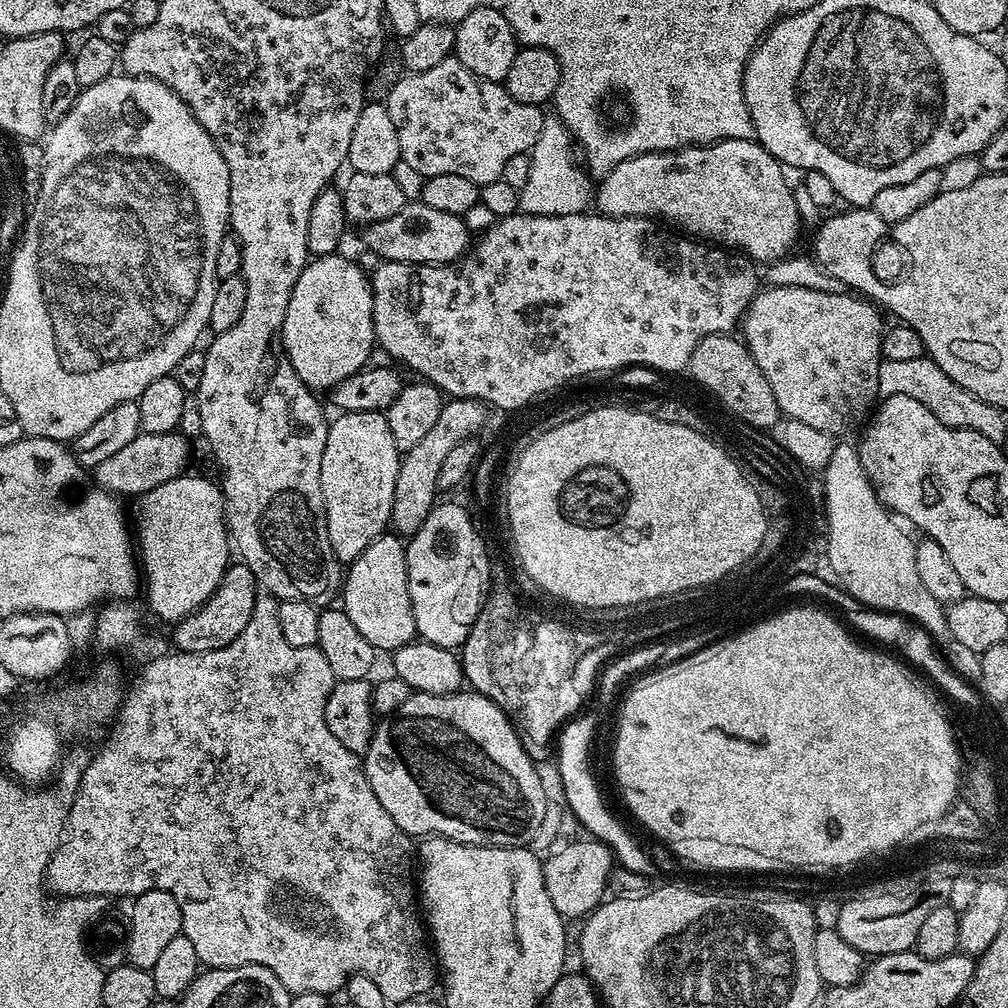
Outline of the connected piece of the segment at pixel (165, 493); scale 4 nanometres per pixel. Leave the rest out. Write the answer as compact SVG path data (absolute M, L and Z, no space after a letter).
M191 474L180 476L176 480L170 482L162 482L162 486L154 486L154 490L145 492L143 496L139 497L136 508L136 524L134 520L134 540L138 545L138 564L142 569L142 588L148 591L148 604L152 607L152 612L160 620L169 620L175 622L183 620L185 616L189 616L191 612L202 607L210 598L210 594L214 592L217 586L222 582L224 571L230 566L230 559L228 560L228 548L230 552L230 537L228 529L224 523L224 493L219 483L211 484L208 480L195 480Z

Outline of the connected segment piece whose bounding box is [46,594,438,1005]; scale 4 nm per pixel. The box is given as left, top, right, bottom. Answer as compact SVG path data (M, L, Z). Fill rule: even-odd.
M257 595L254 612L250 614L250 620L246 622L246 630L242 630L242 634L238 634L238 638L234 638L234 642L230 642L230 646L222 646L218 650L210 650L202 654L172 650L168 655L147 661L141 667L144 669L133 678L132 685L129 688L127 685L126 691L123 693L119 709L107 729L107 731L109 730L108 741L97 752L94 752L82 774L76 797L70 806L70 814L64 823L64 834L60 837L60 845L56 847L56 852L48 863L47 887L53 893L56 891L55 895L60 898L65 896L106 896L109 898L128 896L127 898L135 898L150 890L162 890L166 894L170 894L174 898L174 902L178 902L178 910L182 910L182 934L186 938L190 938L190 943L193 944L200 963L205 969L237 968L251 964L262 966L266 970L270 970L270 974L274 974L274 978L278 978L278 982L282 982L282 986L286 986L289 994L313 992L328 996L333 994L332 992L338 991L339 988L341 991L347 985L348 977L355 974L370 978L370 982L374 982L374 986L378 986L378 990L382 990L385 1001L391 1002L393 1005L398 1002L427 997L431 993L428 991L431 990L432 983L435 980L437 983L438 968L434 963L434 952L430 947L429 937L426 935L426 925L422 919L421 909L418 907L418 888L414 883L413 837L409 836L407 832L403 832L398 826L398 822L394 822L394 818L390 818L390 814L386 814L386 810L382 810L382 802L378 802L374 790L370 790L370 782L364 773L361 757L355 752L346 750L346 746L342 746L342 742L338 742L338 738L334 738L334 734L330 734L330 726L326 726L326 698L330 698L332 687L338 683L336 675L330 670L330 662L326 662L326 654L322 654L320 647L290 646L290 642L286 642L286 638L282 638L282 628L278 626L277 603L274 596Z

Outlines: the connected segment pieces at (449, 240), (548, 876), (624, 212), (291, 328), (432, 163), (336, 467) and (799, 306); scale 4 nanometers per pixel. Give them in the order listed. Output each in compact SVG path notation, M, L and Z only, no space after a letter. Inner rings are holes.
M406 202L398 214L390 214L390 218L382 218L382 222L374 222L363 229L364 244L380 256L381 261L393 260L403 264L451 264L459 261L470 247L468 240L468 228L465 217L446 214L446 210L434 210L434 206L426 206L422 202Z
M583 839L576 840L565 848L557 847L548 857L553 856L543 861L546 894L550 894L554 910L558 910L558 914L565 918L584 918L594 911L605 899L614 871L612 851L600 840Z
M755 139L718 140L714 144L697 144L687 148L678 148L675 152L644 152L641 156L633 156L618 162L618 166L614 166L614 170L610 170L603 176L599 181L600 189L597 187L594 192L594 208L601 216L663 218L669 225L683 230L689 237L699 238L701 241L711 242L713 245L735 250L737 253L747 256L749 260L767 266L773 261L787 257L793 251L791 249L792 243L800 236L800 212L796 209L796 196L792 193L791 186L784 181L784 172L786 173L785 165L774 159Z
M340 255L309 259L298 282L294 282L290 306L286 306L286 318L282 326L284 353L298 378L307 388L313 390L330 390L335 384L340 384L342 378L350 378L350 374L359 372L369 363L368 355L371 354L372 348L374 352L376 344L372 317L372 285L369 277L354 261Z
M455 55L447 56L445 60L438 62L438 66L433 66L430 70L409 72L401 75L399 82L394 86L394 90L390 90L386 103L388 105L390 118L394 122L394 130L398 130L400 158L405 165L408 163L409 166L420 175L420 178L445 176L446 174L462 174L462 178L470 178L470 182L481 186L501 179L501 177L505 175L504 167L506 167L515 156L522 155L523 157L531 151L538 139L539 131L542 130L543 118L545 116L545 113L541 111L537 105L517 102L515 98L510 98L510 94L505 90L503 83L495 84L494 82L483 80L474 74L470 74L470 70L466 70L466 66L462 66L462 62L458 62Z
M340 412L337 417L329 423L326 450L322 450L322 498L330 546L341 565L347 566L357 560L362 550L366 550L366 546L370 546L377 536L385 535L389 527L394 482L398 482L402 453L396 449L394 434L390 434L390 422L384 412Z
M768 286L757 291L751 306L744 313L742 339L754 362L758 362L758 370L766 374L766 382L770 382L770 390L774 390L780 411L788 420L797 420L814 430L826 432L833 438L840 438L843 432L850 431L868 411L868 415L873 411L880 396L880 342L886 331L886 324L880 321L879 314L881 315L875 303L847 291L826 293L798 286Z

